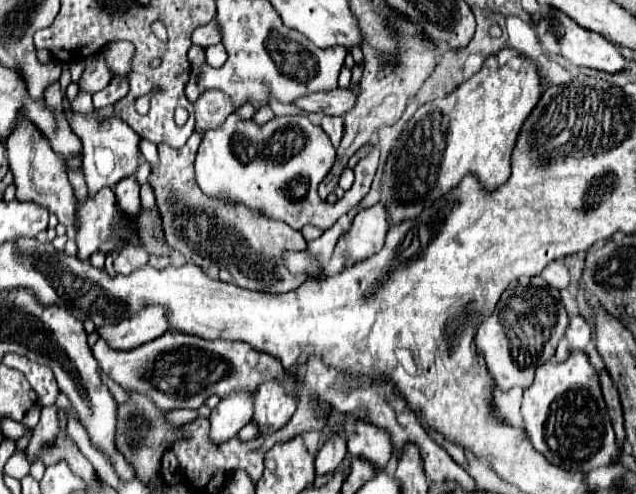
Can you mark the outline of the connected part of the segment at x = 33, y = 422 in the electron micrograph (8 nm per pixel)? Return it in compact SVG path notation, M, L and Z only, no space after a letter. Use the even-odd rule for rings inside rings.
M39 404L32 406L21 421L22 424L27 428L34 429L40 420L41 409Z

